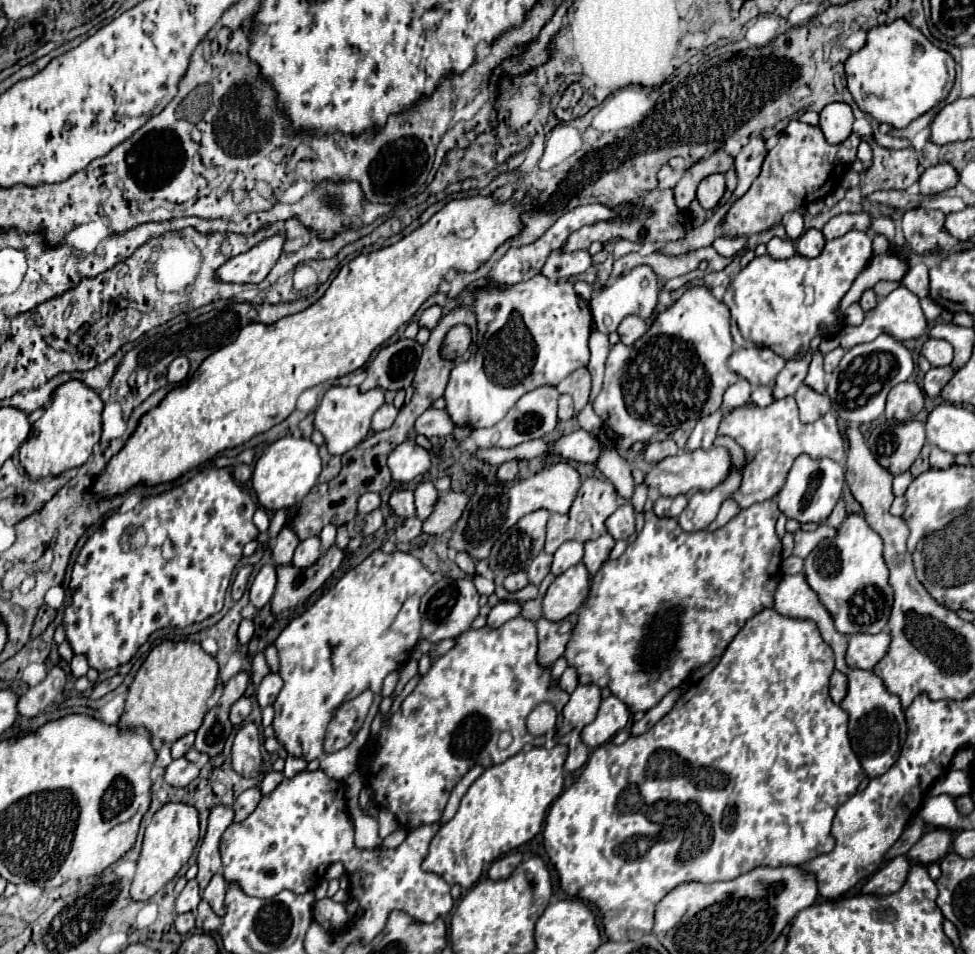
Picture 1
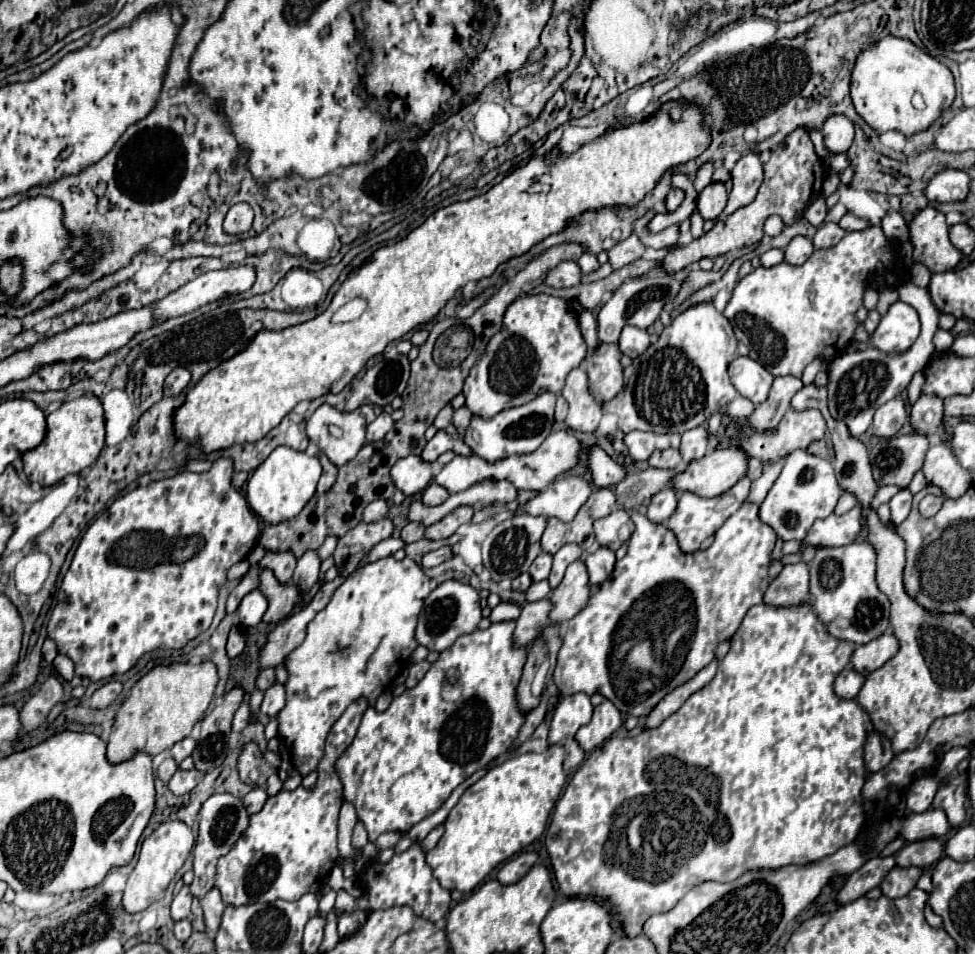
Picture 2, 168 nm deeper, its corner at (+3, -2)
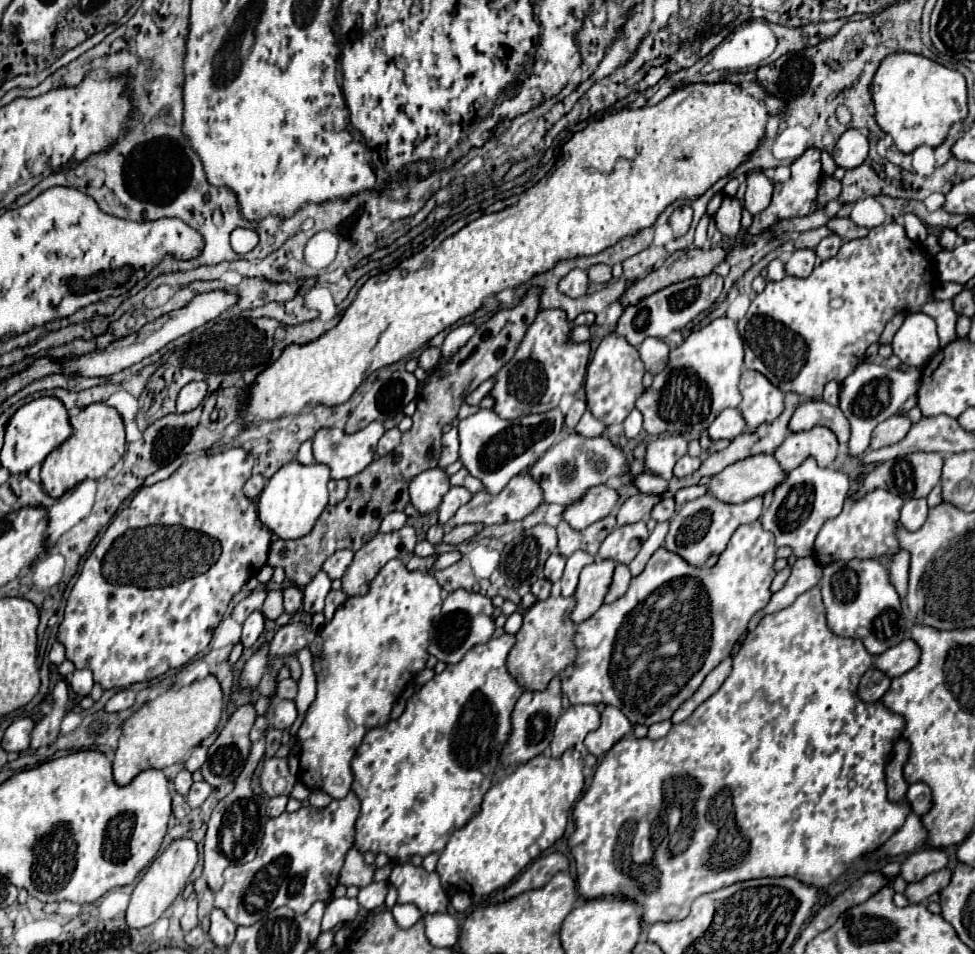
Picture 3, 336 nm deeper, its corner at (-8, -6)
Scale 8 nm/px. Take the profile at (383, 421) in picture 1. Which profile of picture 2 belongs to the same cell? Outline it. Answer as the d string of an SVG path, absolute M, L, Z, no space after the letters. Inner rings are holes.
M381 413L369 427L367 427L367 443L379 441L387 435L387 431L393 427L393 419L389 413Z

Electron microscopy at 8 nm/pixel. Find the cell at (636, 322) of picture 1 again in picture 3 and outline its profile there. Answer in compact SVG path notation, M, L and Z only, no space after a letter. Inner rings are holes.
M648 337L644 339L644 343L638 347L638 353L640 353L640 359L644 361L644 367L646 371L650 373L660 373L668 361L668 345L662 341L662 339L656 339L656 337Z

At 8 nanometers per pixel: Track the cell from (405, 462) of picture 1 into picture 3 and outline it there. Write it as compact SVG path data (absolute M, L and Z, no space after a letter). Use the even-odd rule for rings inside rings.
M434 467L428 471L422 471L420 475L416 475L410 483L410 501L412 505L422 513L430 513L434 511L440 501L442 495L450 489L450 481L448 475L444 473L444 469Z

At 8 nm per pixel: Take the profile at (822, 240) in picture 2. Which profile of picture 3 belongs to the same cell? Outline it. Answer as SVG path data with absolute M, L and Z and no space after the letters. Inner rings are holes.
M836 233L828 235L828 237L822 239L822 241L818 243L818 247L816 247L818 259L820 259L820 261L826 261L826 259L834 257L834 255L838 253L838 249L842 247L842 243L844 243L844 239L840 239L840 235L836 235Z

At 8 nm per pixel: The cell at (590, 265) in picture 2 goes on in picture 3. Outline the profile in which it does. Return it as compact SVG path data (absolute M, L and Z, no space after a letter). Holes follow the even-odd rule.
M596 263L588 269L588 277L590 281L596 281L596 283L608 283L612 281L612 267L604 263Z

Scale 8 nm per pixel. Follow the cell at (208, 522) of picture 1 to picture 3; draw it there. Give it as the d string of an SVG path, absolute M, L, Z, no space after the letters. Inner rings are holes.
M228 449L228 451L222 451L222 453L190 459L188 463L180 465L168 479L158 481L150 487L142 487L134 495L130 505L122 513L118 513L116 519L110 523L110 527L104 531L98 545L88 555L88 559L82 567L82 573L80 573L78 581L74 583L70 595L68 595L64 621L58 629L58 641L66 649L66 659L72 661L76 665L76 669L90 669L92 675L94 675L94 681L100 683L102 689L128 687L128 685L138 683L138 681L150 681L150 679L166 673L168 669L176 669L176 667L186 665L194 655L198 655L200 651L204 651L208 647L208 643L212 639L212 633L218 627L218 623L222 621L230 599L242 589L242 585L250 577L254 577L266 565L272 533L268 531L268 527L264 527L264 523L260 523L254 501L248 499L242 491L244 483L252 475L252 471L250 471L252 465L254 465L254 457L250 453L246 453L244 449Z

